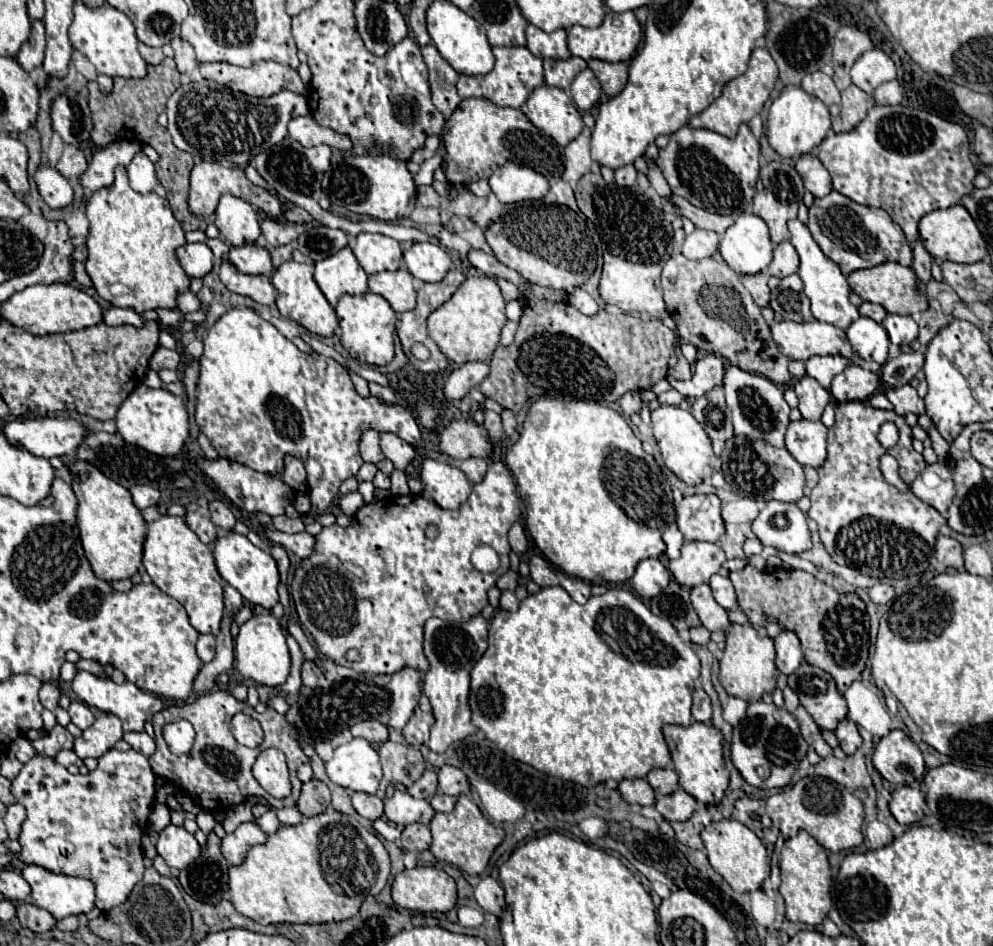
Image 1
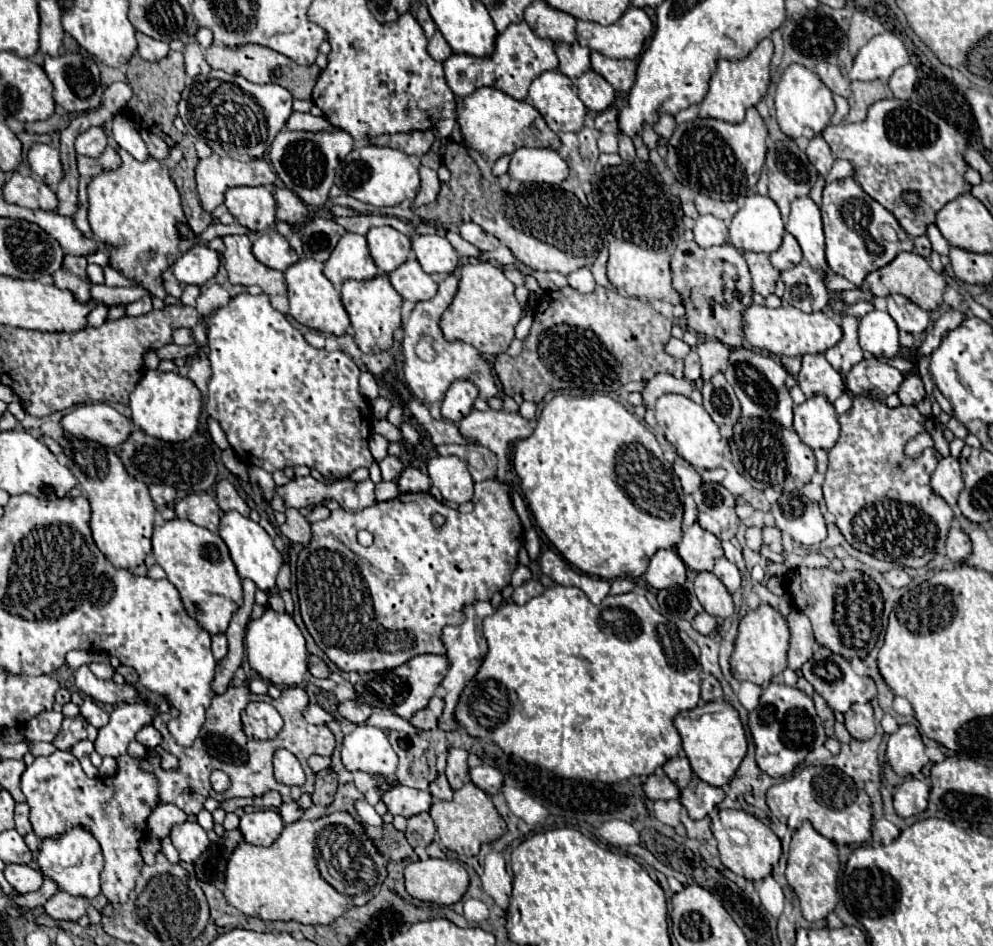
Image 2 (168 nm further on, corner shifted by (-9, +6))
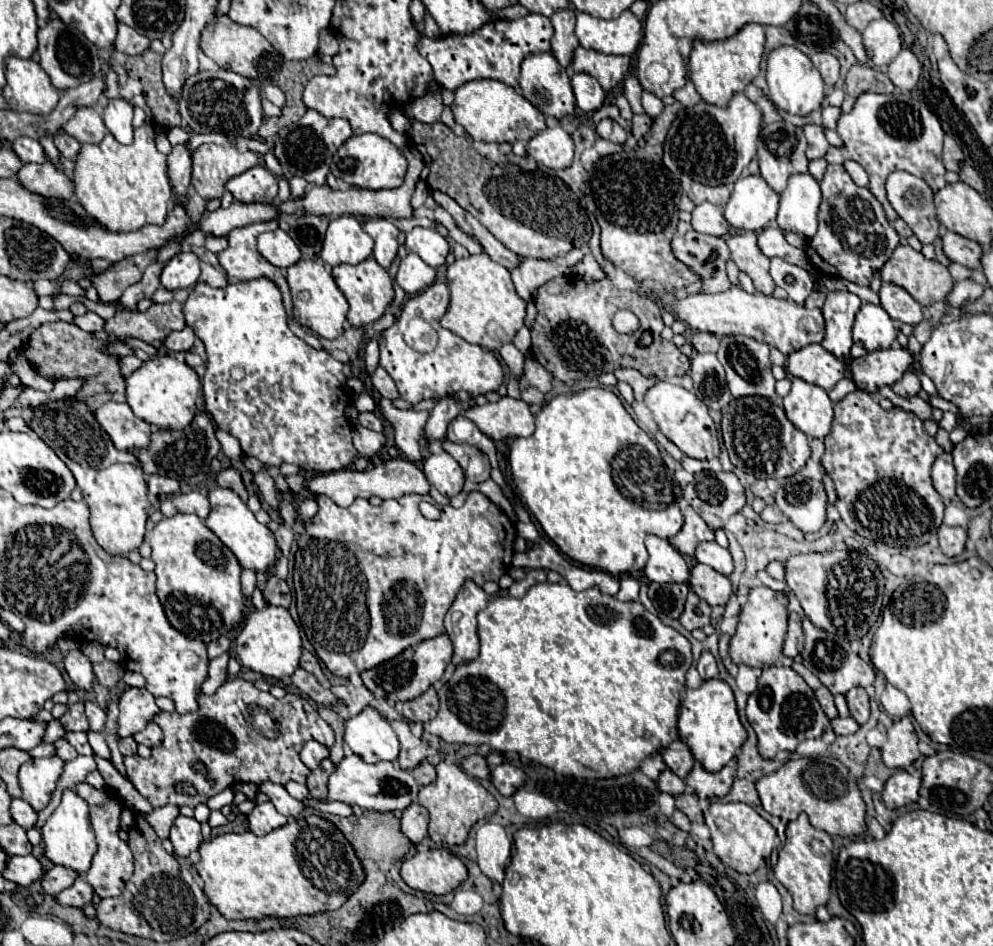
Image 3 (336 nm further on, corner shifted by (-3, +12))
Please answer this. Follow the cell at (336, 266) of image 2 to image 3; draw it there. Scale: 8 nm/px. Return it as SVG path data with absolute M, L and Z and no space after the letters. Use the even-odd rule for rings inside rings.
M342 215L330 221L320 259L330 267L342 263L358 265L372 255L372 245L374 243L360 221L354 215Z

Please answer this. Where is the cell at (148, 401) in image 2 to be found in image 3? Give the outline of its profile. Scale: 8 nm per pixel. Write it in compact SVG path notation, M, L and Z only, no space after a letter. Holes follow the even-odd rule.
M158 355L142 363L142 367L136 369L126 379L126 397L134 415L150 425L156 425L158 429L186 427L196 413L198 393L200 393L200 379L196 371L170 355Z

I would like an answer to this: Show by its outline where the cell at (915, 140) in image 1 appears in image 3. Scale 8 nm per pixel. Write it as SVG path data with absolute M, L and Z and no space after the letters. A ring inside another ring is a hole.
M864 93L854 103L850 113L842 113L836 125L836 133L842 139L842 147L830 147L826 153L828 163L842 163L846 159L858 161L870 177L870 193L882 203L886 217L890 223L898 219L896 211L886 199L884 183L886 177L896 171L908 171L928 183L932 191L938 191L946 185L946 169L942 163L942 147L944 147L944 131L934 117L934 113L918 99L908 93L890 93L890 95L876 95Z

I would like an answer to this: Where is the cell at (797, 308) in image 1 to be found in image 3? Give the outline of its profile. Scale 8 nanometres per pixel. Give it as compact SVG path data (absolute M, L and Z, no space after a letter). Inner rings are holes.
M772 257L770 275L774 283L782 287L788 297L798 305L804 305L806 297L814 291L814 277L804 267L796 267L780 257Z

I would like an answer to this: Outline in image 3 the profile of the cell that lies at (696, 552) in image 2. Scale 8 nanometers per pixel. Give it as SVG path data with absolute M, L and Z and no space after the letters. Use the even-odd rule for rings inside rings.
M690 505L682 507L682 515L684 515L684 527L670 539L670 543L682 555L694 557L696 545L702 541L714 541L714 533L710 531L710 527L700 519L700 515Z

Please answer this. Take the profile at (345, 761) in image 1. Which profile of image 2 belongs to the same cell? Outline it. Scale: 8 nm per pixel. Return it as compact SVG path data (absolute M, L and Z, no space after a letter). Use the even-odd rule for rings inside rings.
M358 725L344 737L342 761L348 771L366 771L382 777L392 777L398 767L398 755L394 753L386 733L370 725Z

